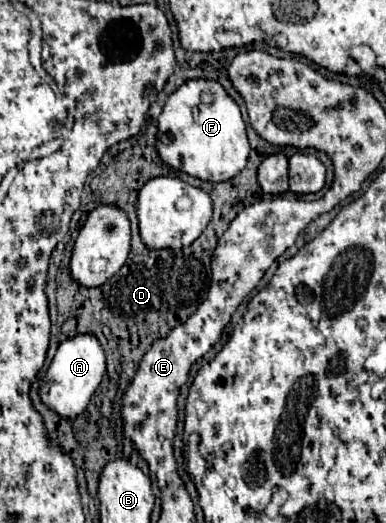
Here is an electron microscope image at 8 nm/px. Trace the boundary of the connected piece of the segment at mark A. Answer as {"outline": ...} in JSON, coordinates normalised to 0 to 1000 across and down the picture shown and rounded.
{"outline":[[[199,639],[153,658],[148,677],[117,715],[117,730],[106,742],[106,765],[132,784],[142,784],[153,795],[194,799],[225,780],[272,711],[277,711],[277,685],[272,685],[272,669],[262,654],[241,639]]]}

